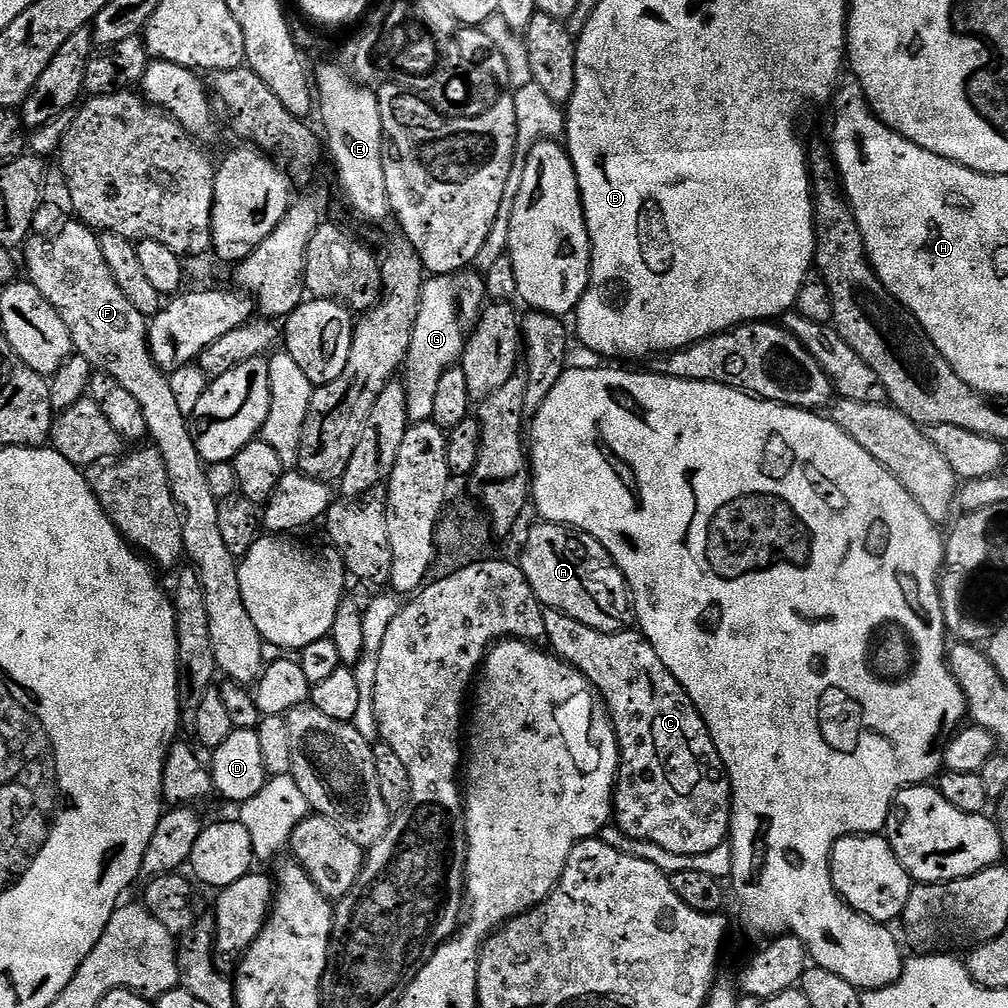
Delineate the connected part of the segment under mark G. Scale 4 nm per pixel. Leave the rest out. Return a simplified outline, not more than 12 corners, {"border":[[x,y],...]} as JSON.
{"border":[[452,276],[421,288],[402,372],[408,419],[432,420],[438,381],[464,352]]}

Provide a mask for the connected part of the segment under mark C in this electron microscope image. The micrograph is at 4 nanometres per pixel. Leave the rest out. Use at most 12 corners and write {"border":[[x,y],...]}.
{"border":[[553,608],[551,651],[620,743],[614,824],[673,854],[732,827],[732,784],[639,631]]}

